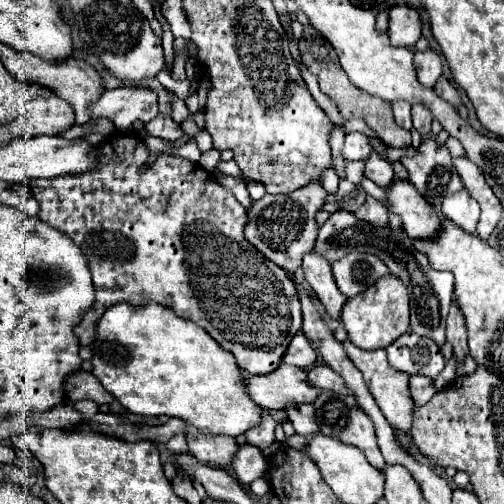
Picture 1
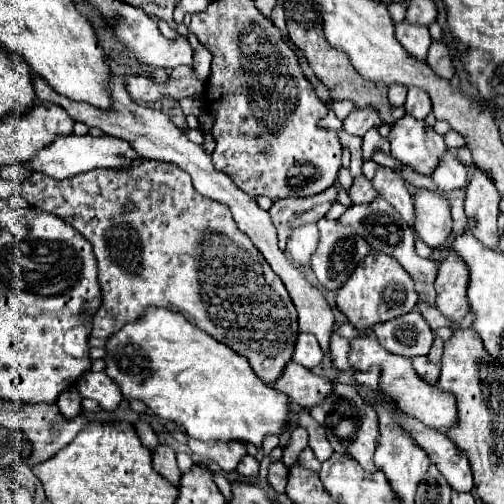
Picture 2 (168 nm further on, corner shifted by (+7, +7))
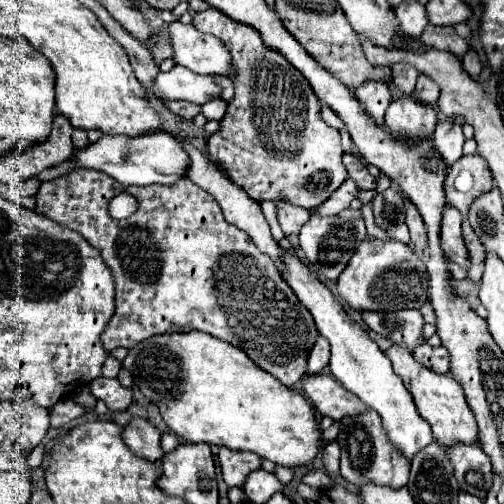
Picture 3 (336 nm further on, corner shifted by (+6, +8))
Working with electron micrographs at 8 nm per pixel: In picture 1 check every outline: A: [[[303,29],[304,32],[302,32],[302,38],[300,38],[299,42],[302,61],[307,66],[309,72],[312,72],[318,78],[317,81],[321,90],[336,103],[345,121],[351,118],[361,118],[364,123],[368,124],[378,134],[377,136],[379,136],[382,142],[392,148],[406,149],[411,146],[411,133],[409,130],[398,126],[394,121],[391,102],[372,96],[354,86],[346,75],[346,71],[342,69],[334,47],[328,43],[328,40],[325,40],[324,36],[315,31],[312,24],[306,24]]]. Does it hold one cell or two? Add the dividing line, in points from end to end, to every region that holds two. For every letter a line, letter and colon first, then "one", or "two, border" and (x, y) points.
A: one

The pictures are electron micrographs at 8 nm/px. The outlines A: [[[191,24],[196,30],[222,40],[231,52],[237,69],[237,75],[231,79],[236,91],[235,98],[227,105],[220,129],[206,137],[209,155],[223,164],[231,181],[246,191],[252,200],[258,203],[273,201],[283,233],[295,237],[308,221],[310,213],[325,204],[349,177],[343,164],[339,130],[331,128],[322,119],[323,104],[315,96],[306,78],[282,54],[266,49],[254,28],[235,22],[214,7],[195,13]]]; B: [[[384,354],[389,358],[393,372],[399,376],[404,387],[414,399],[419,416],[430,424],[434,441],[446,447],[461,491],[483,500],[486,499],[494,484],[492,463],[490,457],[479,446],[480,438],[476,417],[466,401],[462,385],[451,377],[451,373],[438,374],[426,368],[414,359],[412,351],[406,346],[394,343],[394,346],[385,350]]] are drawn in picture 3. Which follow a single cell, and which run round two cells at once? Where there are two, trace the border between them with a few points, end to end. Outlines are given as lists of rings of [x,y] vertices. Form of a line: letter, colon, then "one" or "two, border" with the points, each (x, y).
A: two, border (273, 201), (279, 196), (284, 196), (310, 212)
B: two, border (478, 443), (456, 443), (453, 446), (446, 447)

